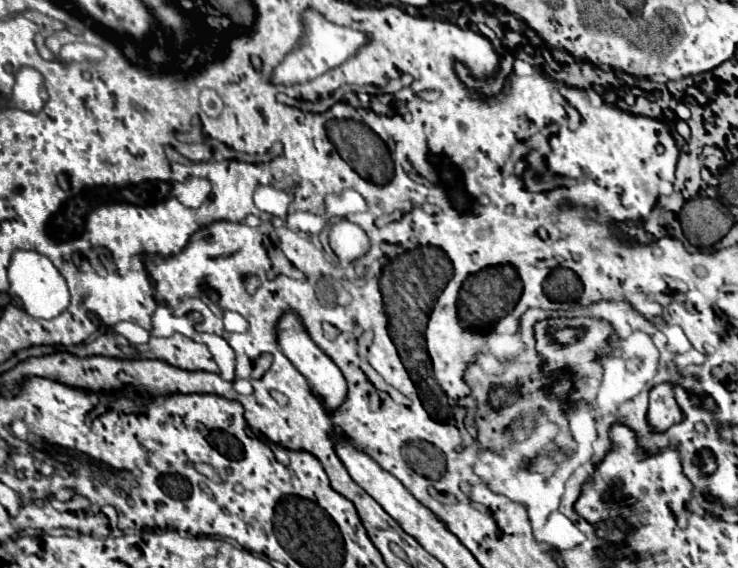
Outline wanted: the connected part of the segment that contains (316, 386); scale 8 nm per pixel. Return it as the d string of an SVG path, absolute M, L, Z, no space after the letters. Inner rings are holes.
M286 313L280 323L278 323L278 343L280 343L280 349L282 353L290 359L290 363L306 377L312 393L320 399L322 407L332 413L336 411L344 399L346 399L346 379L342 375L342 371L332 363L330 357L326 357L326 353L322 353L316 343L310 339L310 335L306 333L304 325L300 323L298 315L296 313Z

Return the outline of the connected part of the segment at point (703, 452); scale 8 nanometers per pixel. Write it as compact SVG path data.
M700 449L696 453L696 465L700 469L702 475L712 475L716 471L716 459L714 459L714 453L710 449Z

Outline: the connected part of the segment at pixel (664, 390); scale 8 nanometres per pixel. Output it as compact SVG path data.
M662 383L650 389L650 407L646 419L654 433L664 433L674 423L681 421L682 412L676 405L672 385Z

